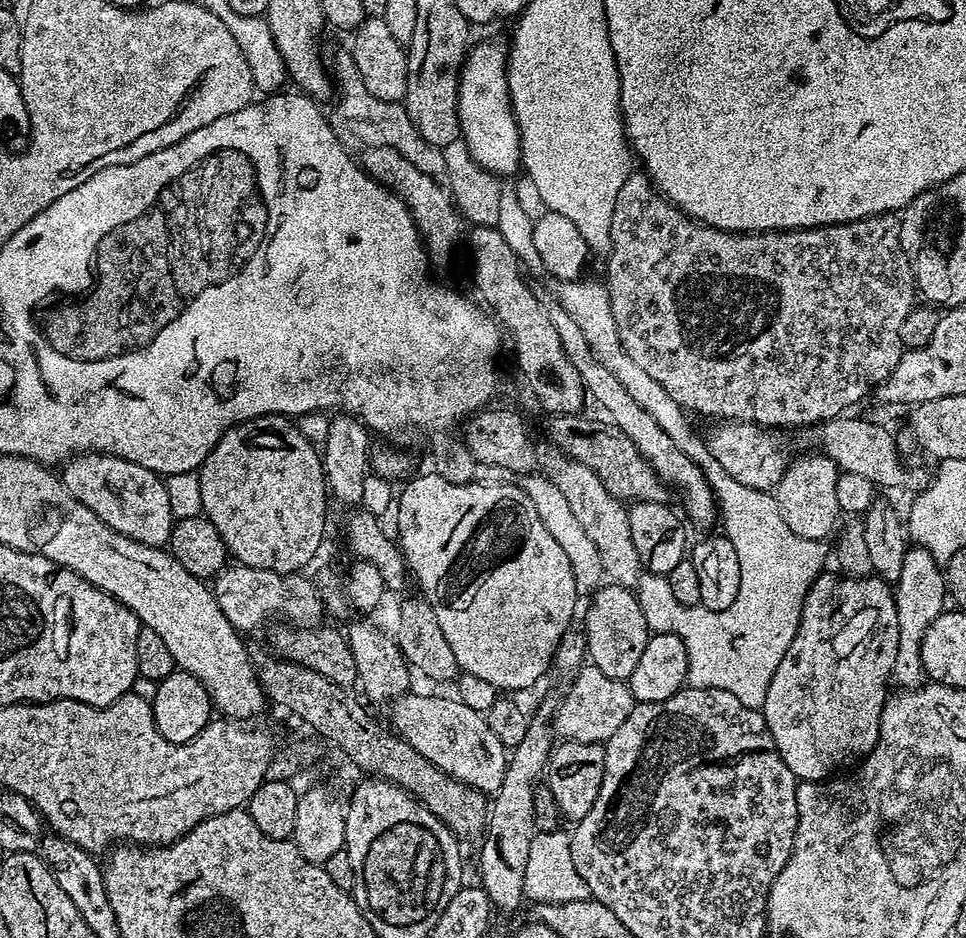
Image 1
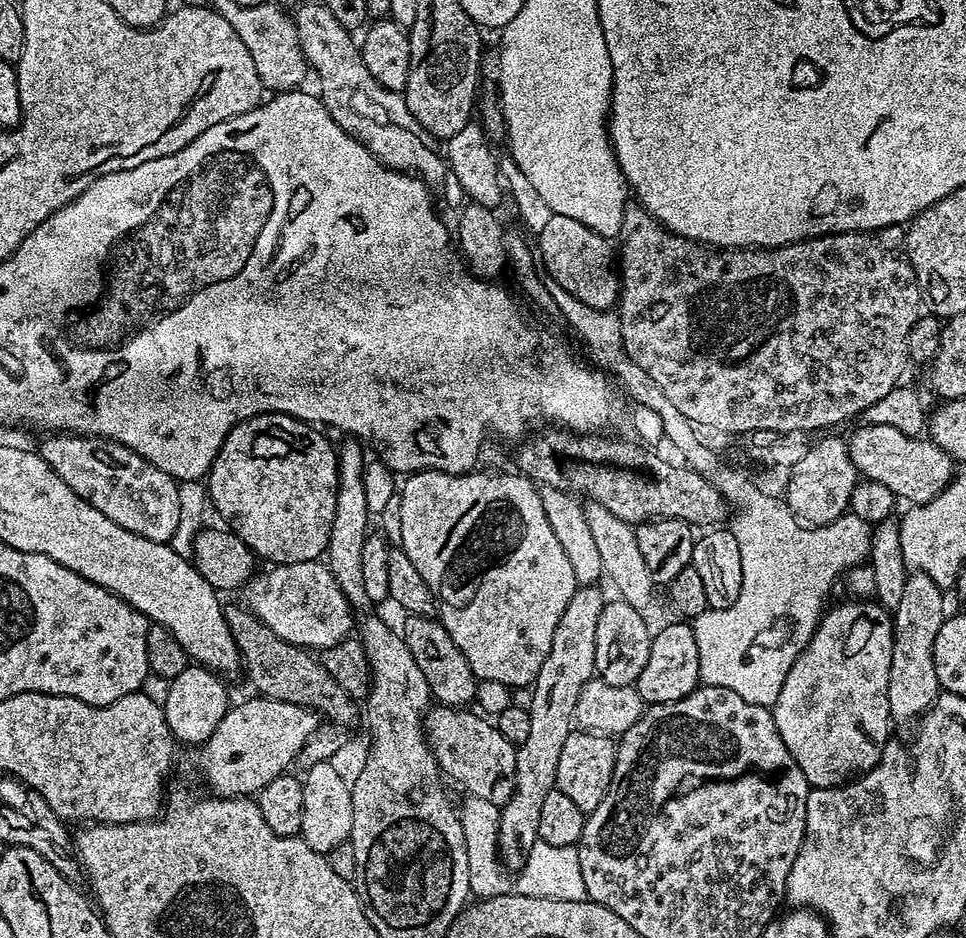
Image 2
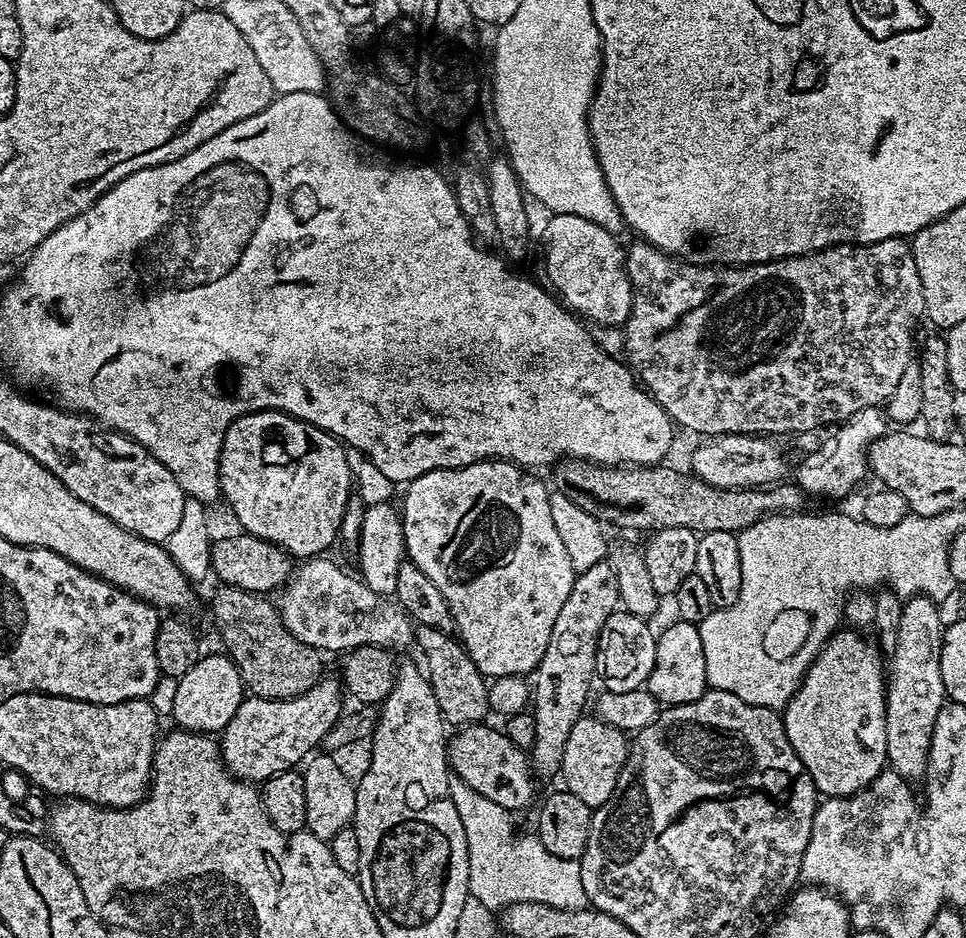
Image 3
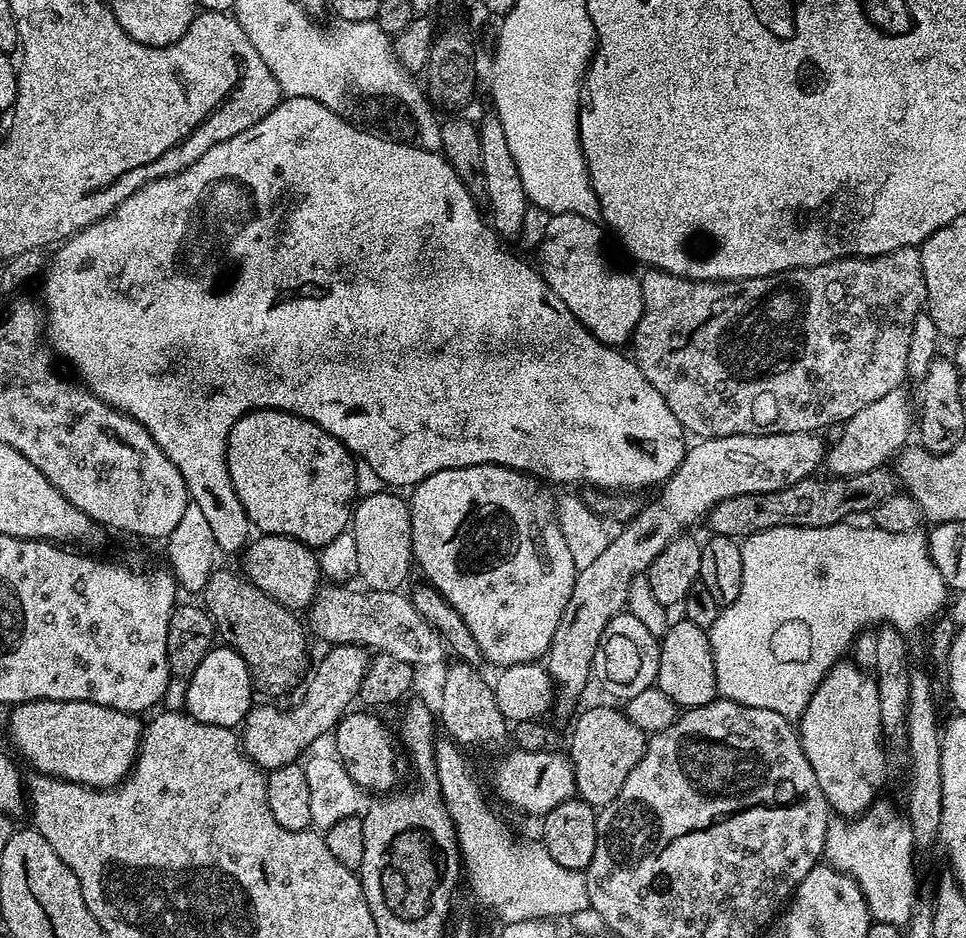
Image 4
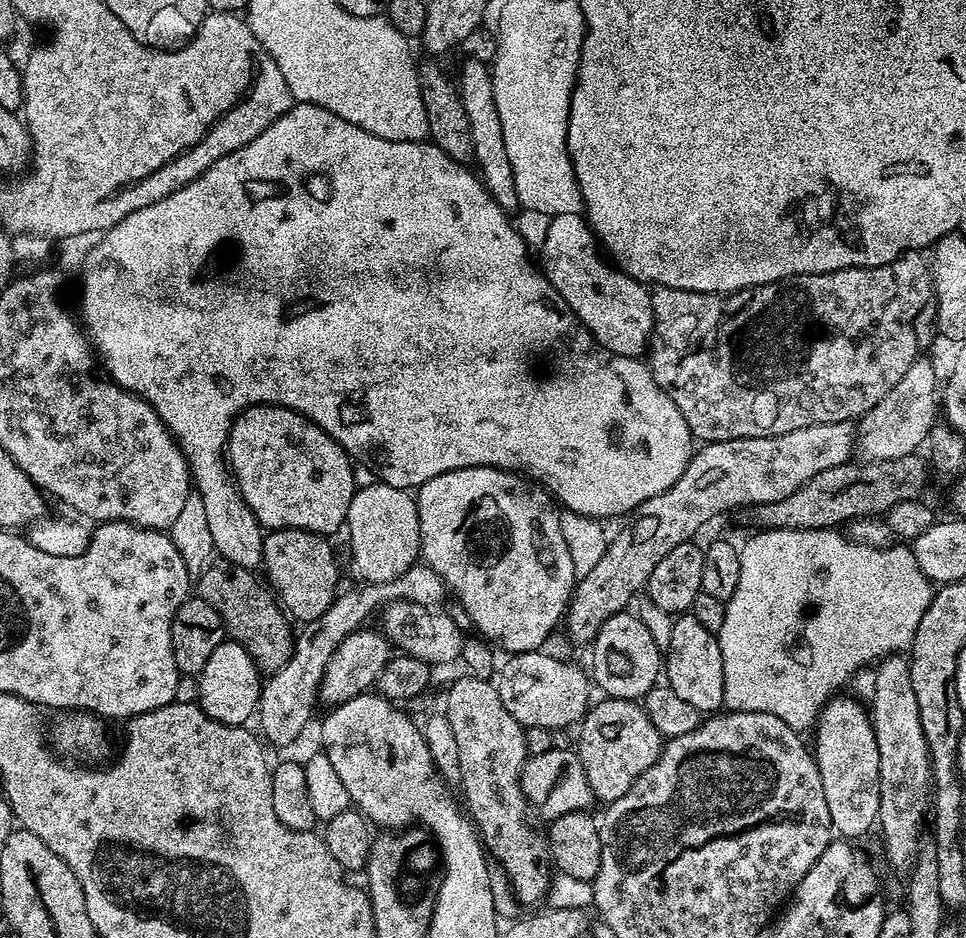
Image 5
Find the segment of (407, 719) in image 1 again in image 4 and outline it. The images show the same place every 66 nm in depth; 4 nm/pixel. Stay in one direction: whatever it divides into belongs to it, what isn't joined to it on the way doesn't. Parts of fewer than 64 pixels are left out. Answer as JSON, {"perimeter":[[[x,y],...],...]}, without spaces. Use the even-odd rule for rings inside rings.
{"perimeter":[[[545,750],[542,752],[512,753],[501,762],[492,776],[492,784],[496,792],[508,804],[513,804],[520,812],[529,812],[536,818],[543,818],[554,806],[573,799],[576,796],[576,783],[572,761],[560,752]]]}

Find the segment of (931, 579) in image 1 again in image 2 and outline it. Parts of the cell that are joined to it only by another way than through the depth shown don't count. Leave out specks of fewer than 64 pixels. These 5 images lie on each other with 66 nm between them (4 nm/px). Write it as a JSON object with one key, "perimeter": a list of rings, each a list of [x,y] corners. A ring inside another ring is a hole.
{"perimeter":[[[913,571],[902,589],[902,602],[891,613],[894,650],[890,654],[888,701],[893,725],[908,724],[924,715],[936,702],[942,689],[934,674],[934,638],[946,618],[945,593],[926,575]]]}

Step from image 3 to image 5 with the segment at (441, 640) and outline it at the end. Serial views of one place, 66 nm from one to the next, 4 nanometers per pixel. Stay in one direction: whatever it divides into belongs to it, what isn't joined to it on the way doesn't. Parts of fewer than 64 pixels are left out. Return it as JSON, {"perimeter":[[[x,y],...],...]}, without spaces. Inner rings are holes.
{"perimeter":[[[463,675],[449,686],[448,697],[444,700],[450,730],[454,730],[458,745],[463,807],[487,855],[500,863],[499,871],[506,877],[513,897],[521,905],[536,904],[539,900],[541,903],[548,895],[550,864],[541,833],[539,836],[528,821],[530,805],[520,789],[520,771],[529,757],[524,728],[511,716],[510,710],[502,706],[502,698],[498,698],[498,690],[491,679]]]}

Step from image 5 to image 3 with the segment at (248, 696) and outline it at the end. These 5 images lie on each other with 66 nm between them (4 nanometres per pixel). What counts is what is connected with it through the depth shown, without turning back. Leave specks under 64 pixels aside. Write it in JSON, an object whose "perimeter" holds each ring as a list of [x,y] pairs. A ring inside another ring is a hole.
{"perimeter":[[[201,655],[200,660],[194,662],[194,666],[190,666],[190,670],[186,670],[186,674],[182,674],[175,681],[176,689],[172,692],[172,720],[176,723],[173,725],[177,729],[186,732],[220,734],[230,722],[230,718],[234,718],[234,714],[238,714],[238,706],[246,699],[246,689],[240,677],[238,666],[232,661],[231,655],[223,655]]]}

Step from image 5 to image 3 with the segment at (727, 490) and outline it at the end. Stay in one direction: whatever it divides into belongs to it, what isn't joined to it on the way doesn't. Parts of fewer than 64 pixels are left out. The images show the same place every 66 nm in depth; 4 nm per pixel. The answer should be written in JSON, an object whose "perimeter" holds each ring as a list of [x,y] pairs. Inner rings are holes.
{"perimeter":[[[764,434],[718,436],[704,442],[692,456],[692,468],[697,480],[704,480],[715,488],[763,488],[781,483],[788,472],[788,460],[775,444],[775,439]],[[605,562],[598,566],[592,566],[590,570],[579,573],[570,586],[570,595],[562,606],[558,618],[554,621],[554,630],[550,634],[550,646],[546,646],[546,654],[542,654],[542,662],[534,673],[534,683],[530,688],[530,711],[534,718],[534,746],[530,749],[530,763],[532,771],[537,777],[556,776],[560,771],[562,762],[562,750],[566,750],[566,738],[570,738],[570,730],[574,730],[574,722],[578,722],[585,715],[590,704],[592,692],[592,680],[597,679],[596,651],[599,648],[599,638],[603,626],[613,612],[617,611],[620,604],[618,594],[618,578],[614,578],[614,570],[611,563]]]}

